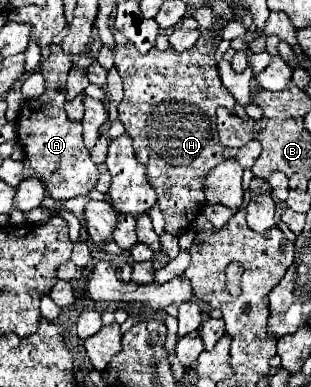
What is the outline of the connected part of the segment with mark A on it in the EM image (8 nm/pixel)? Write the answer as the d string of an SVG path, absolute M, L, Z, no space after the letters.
M50 46L50 56L42 58L40 74L44 76L46 90L42 96L26 100L16 118L18 144L22 146L26 160L38 180L46 186L46 192L54 200L70 200L76 196L88 196L98 180L98 168L90 158L90 152L82 144L82 124L70 120L64 110L66 102L66 78L72 68L72 56L66 56L60 46Z

